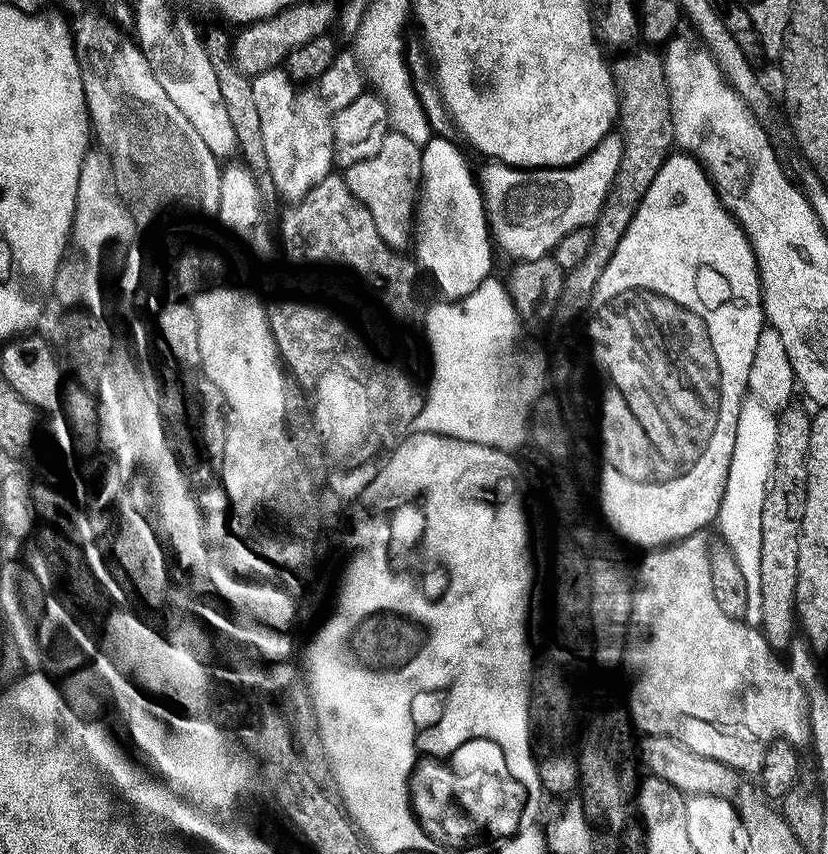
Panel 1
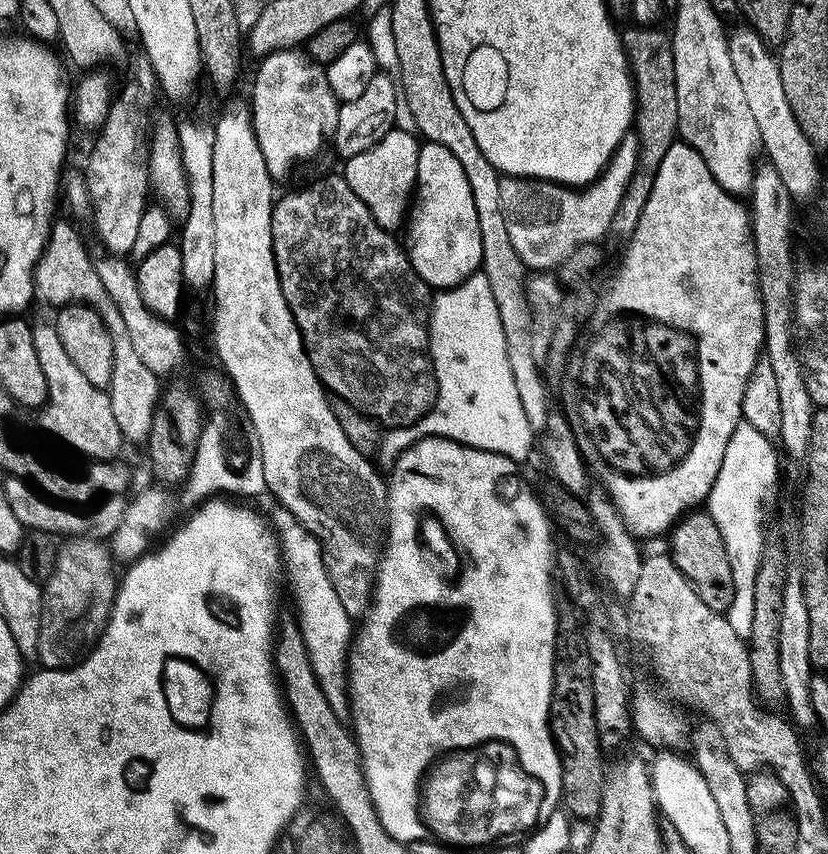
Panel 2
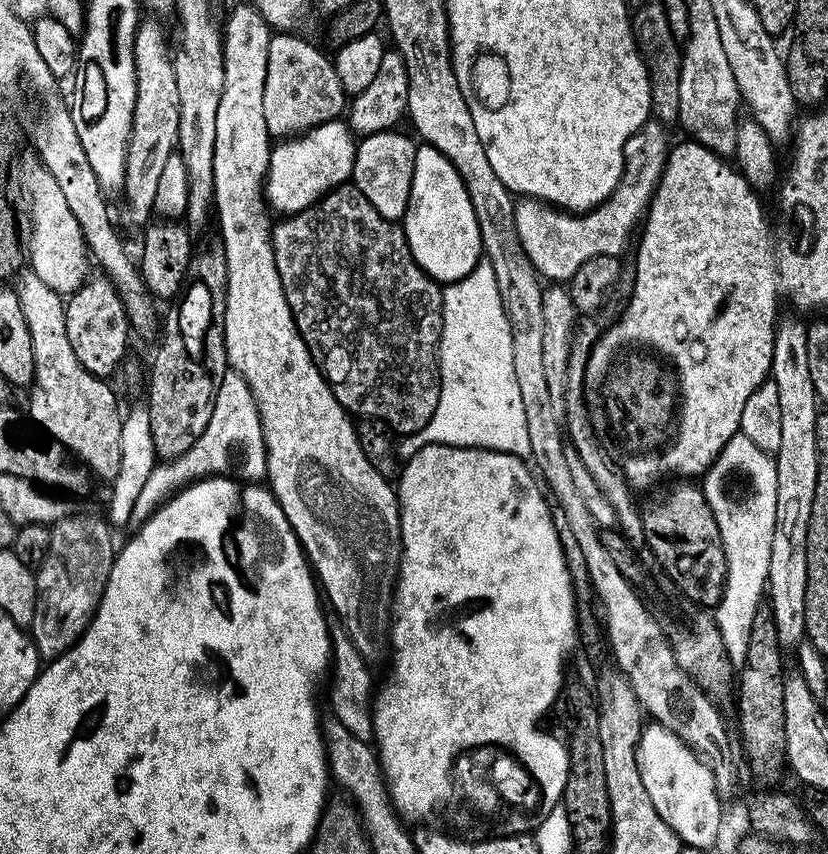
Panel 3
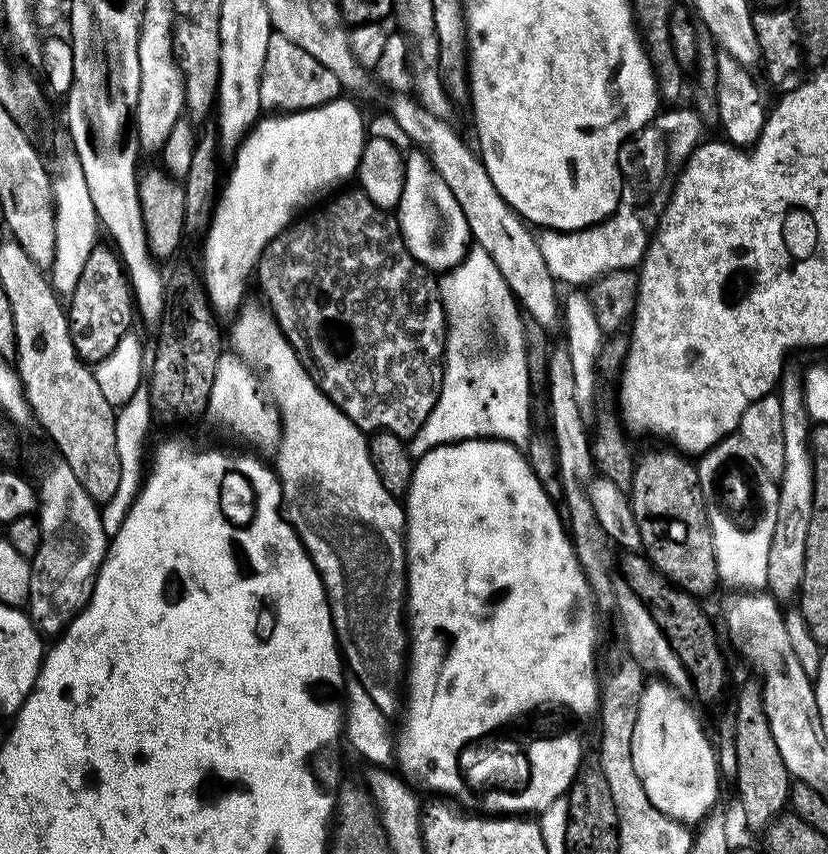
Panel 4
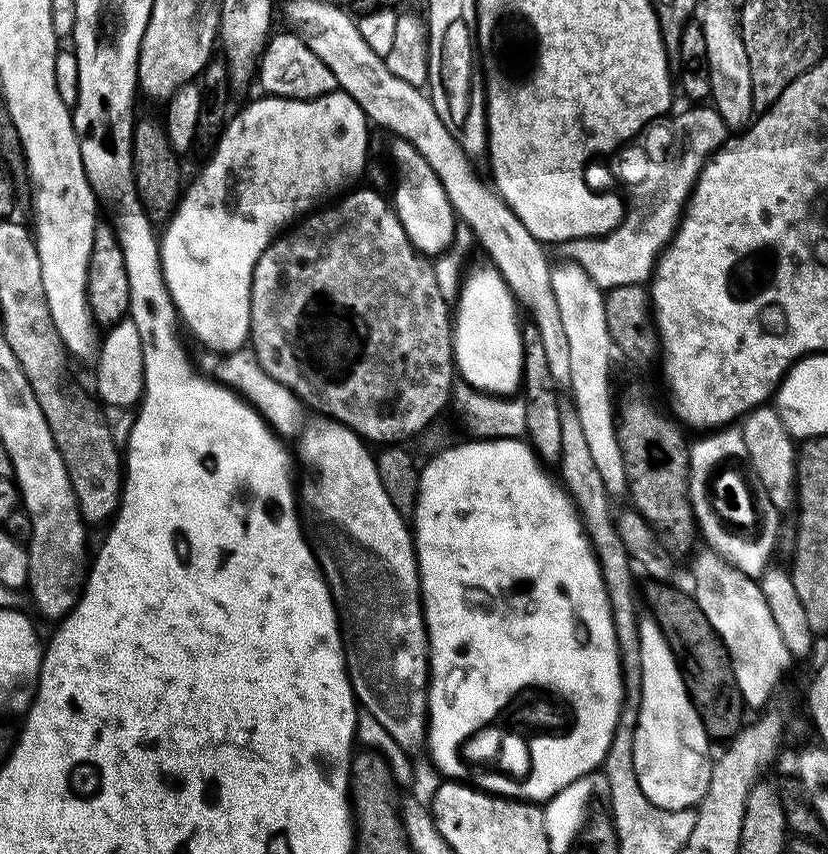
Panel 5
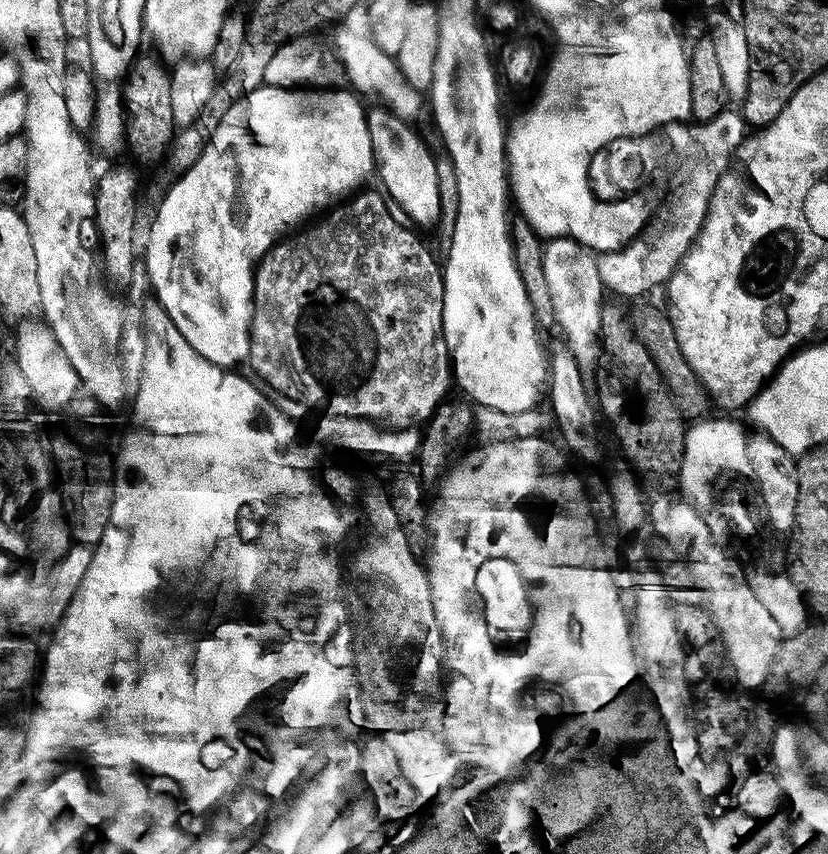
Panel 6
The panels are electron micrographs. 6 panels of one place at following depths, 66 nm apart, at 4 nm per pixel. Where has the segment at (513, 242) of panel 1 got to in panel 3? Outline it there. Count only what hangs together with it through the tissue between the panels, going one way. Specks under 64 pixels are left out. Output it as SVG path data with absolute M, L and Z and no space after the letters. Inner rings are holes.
M639 135L632 136L624 150L624 177L620 179L620 185L612 191L612 197L604 200L598 207L591 212L583 214L573 214L565 212L543 200L534 200L531 198L520 198L515 201L513 210L513 226L516 231L516 240L518 248L526 257L527 261L543 279L548 282L568 282L572 275L579 270L590 258L599 256L621 255L620 251L628 244L628 235L632 232L632 227L637 227L641 218L648 209L645 198L656 191L656 185L660 181L660 174L664 170L664 161L666 156L666 144L656 140L653 144L643 144Z

